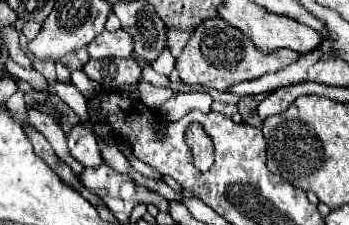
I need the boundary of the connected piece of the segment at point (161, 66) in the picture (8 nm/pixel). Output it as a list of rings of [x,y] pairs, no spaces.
[[[164,49],[162,51],[162,55],[160,55],[160,59],[158,59],[158,63],[154,63],[152,65],[154,67],[154,71],[156,73],[160,73],[160,75],[170,75],[172,73],[172,69],[174,69],[174,57],[170,55],[170,51],[168,49]]]

